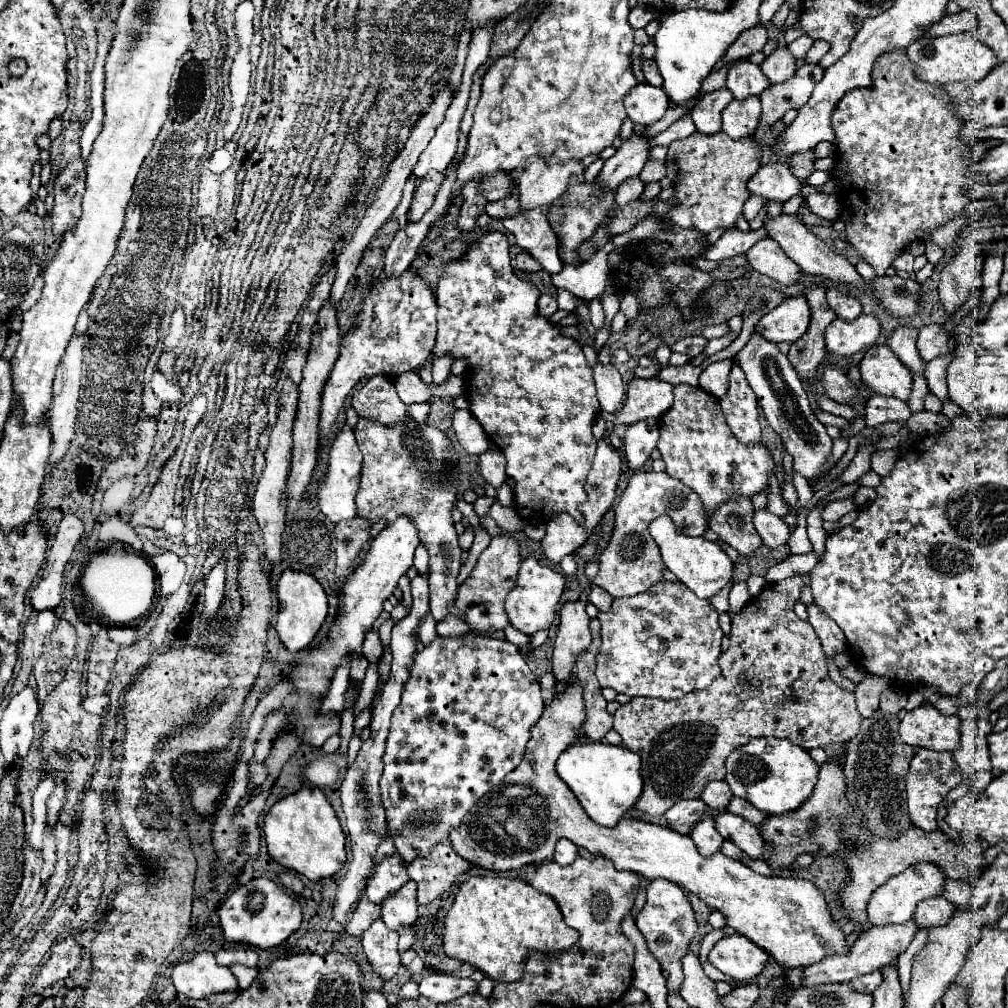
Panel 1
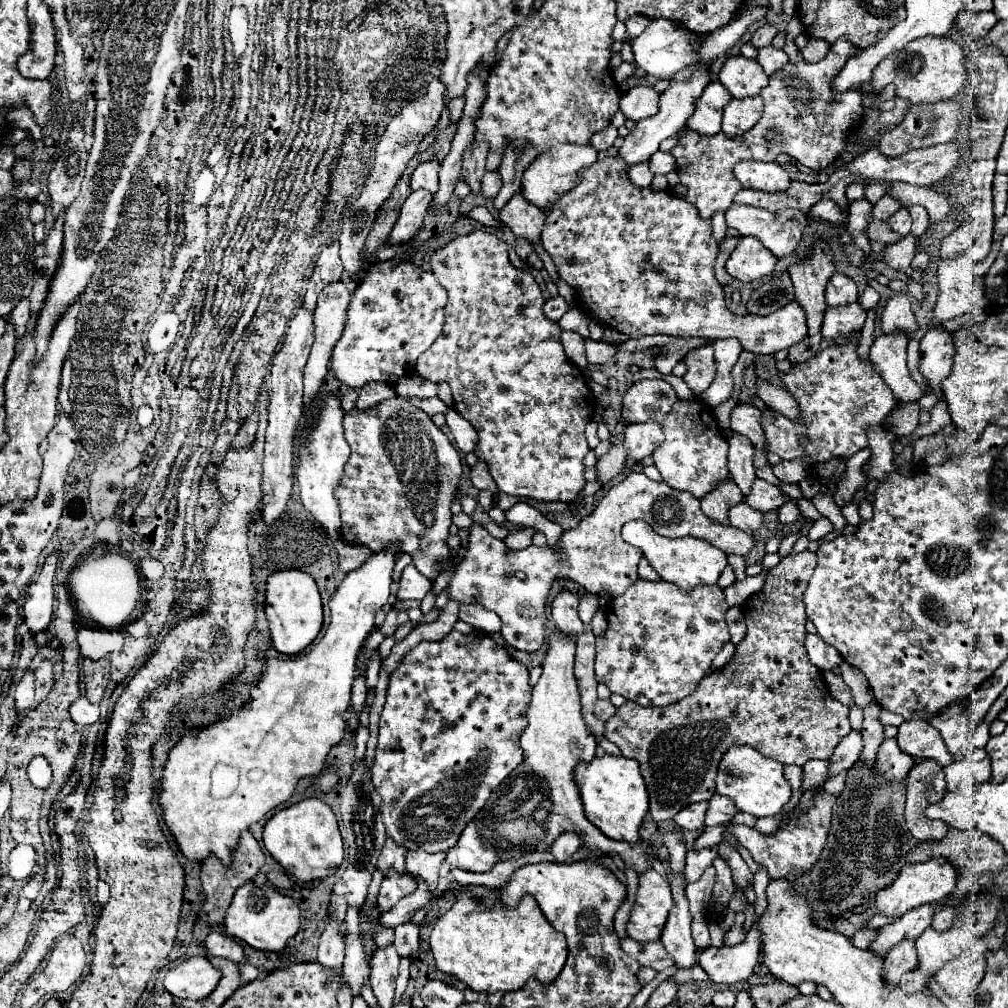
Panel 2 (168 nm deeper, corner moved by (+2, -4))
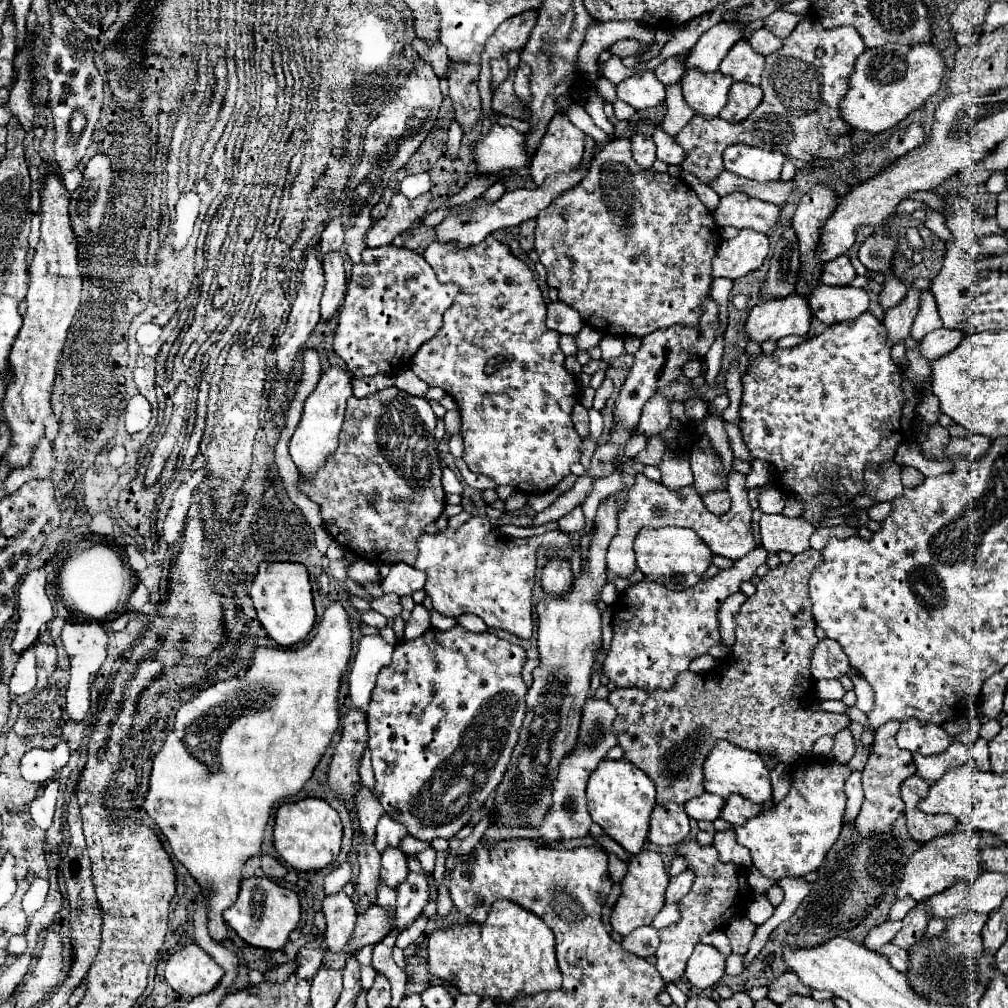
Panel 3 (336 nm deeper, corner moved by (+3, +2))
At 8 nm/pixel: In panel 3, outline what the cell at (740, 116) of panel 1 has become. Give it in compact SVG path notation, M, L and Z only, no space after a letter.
M734 82L728 94L728 102L720 112L720 118L728 122L742 122L758 108L760 102L762 102L760 86L752 86L746 82Z

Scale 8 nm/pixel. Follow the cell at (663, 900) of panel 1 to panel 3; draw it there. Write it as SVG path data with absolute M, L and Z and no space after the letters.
M644 850L636 856L632 856L628 860L628 872L622 880L620 898L612 908L612 916L610 916L612 930L620 936L628 936L632 930L636 930L640 926L648 926L664 906L662 902L664 902L666 886L668 886L668 874L664 870L664 864L662 864L662 858L658 852Z

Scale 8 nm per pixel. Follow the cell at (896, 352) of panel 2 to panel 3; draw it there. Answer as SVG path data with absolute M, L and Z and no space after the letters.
M910 286L904 300L886 312L884 326L888 330L888 340L892 344L910 336L912 322L920 310L920 294L922 294L922 290Z

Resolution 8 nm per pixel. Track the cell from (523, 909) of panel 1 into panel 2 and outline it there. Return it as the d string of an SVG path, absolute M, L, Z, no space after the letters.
M461 892L453 908L437 920L429 942L441 972L457 976L469 988L487 994L521 990L529 978L549 984L567 960L567 938L547 922L531 896L523 896L517 908L499 904L479 910L477 896Z

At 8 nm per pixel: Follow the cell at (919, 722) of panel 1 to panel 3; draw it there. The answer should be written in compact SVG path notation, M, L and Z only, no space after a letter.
M916 718L902 722L902 726L896 734L896 742L900 748L910 750L910 752L918 752L922 756L932 756L932 754L944 752L952 740L954 738L948 736L942 730L942 726L922 724Z

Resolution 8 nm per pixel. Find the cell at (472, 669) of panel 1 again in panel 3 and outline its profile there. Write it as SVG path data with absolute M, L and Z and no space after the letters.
M454 626L452 630L446 630L446 632L430 628L424 636L416 638L416 640L396 644L392 664L380 672L378 684L372 692L372 700L368 704L368 712L366 712L368 714L368 748L370 748L370 756L372 756L374 778L376 778L376 796L380 800L380 804L384 806L384 812L390 814L396 822L404 824L408 834L412 834L414 838L430 842L438 836L442 836L442 838L456 836L456 832L472 820L472 816L486 804L486 800L490 798L494 788L502 782L502 776L508 768L512 750L518 740L518 732L522 728L524 710L526 710L524 708L526 684L522 680L524 662L526 662L526 650L522 646L500 640L496 634L490 634L490 632L476 634L476 632L468 632L460 626Z

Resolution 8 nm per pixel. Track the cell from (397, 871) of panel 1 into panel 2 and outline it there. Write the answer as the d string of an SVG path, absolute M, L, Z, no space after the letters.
M387 838L383 850L381 850L381 856L377 860L377 868L381 874L387 874L389 870L395 870L395 872L407 872L405 870L405 856L407 856L407 850L403 846L397 846L395 842L391 842L391 838Z

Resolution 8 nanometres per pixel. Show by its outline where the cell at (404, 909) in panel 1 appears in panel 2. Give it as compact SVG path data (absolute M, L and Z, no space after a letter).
M391 870L381 884L381 892L379 892L379 910L387 912L391 910L401 898L405 898L407 894L415 892L417 882L411 874L397 874L395 870Z

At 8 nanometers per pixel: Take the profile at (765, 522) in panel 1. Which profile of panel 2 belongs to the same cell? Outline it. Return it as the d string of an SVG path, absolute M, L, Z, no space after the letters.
M745 502L737 504L731 508L731 514L729 514L729 522L731 526L743 530L743 532L751 532L751 534L757 534L763 526L763 514L751 506L747 506Z

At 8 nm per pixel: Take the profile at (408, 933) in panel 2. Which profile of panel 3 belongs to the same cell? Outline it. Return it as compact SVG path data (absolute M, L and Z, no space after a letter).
M408 856L408 876L396 888L396 926L408 928L428 902L428 880L416 856Z

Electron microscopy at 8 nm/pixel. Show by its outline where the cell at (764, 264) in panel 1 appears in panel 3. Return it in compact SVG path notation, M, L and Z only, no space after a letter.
M740 230L736 238L720 244L720 248L716 252L716 258L712 262L712 278L724 276L724 278L736 280L740 276L746 276L748 272L758 270L762 266L766 254L768 254L768 236L766 234L754 232L754 230Z

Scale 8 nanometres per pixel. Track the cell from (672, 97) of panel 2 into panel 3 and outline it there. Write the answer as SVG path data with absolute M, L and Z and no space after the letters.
M738 20L720 22L714 28L706 30L696 46L690 50L690 56L686 60L686 68L698 68L702 72L714 72L718 70L722 58L728 54L728 50L744 38L744 24Z

